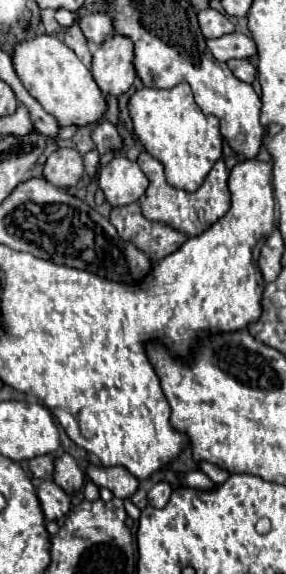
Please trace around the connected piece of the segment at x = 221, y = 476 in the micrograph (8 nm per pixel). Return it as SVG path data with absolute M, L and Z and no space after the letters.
M199 462L199 470L205 472L215 484L223 484L229 478L229 474L225 470L221 470L221 468L217 468L215 464L209 464L209 462Z

